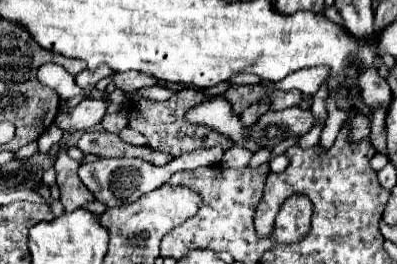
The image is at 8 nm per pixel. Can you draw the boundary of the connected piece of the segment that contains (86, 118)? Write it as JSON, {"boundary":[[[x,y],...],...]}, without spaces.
{"boundary":[[[84,99],[76,109],[72,109],[68,115],[66,113],[58,113],[56,117],[56,125],[62,131],[86,131],[90,127],[100,125],[102,117],[106,115],[106,103],[104,101],[94,101],[94,99]]]}

